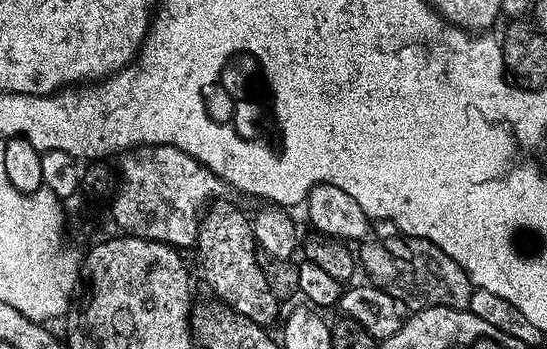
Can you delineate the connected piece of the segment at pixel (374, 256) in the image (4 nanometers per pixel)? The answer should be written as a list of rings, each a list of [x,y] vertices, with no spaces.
[[[393,235],[387,241],[370,239],[361,246],[360,265],[366,268],[371,282],[393,297],[399,306],[407,310],[417,311],[428,307],[452,307],[465,309],[469,306],[472,286],[470,276],[456,263],[456,259],[448,259],[440,247],[419,237]]]

